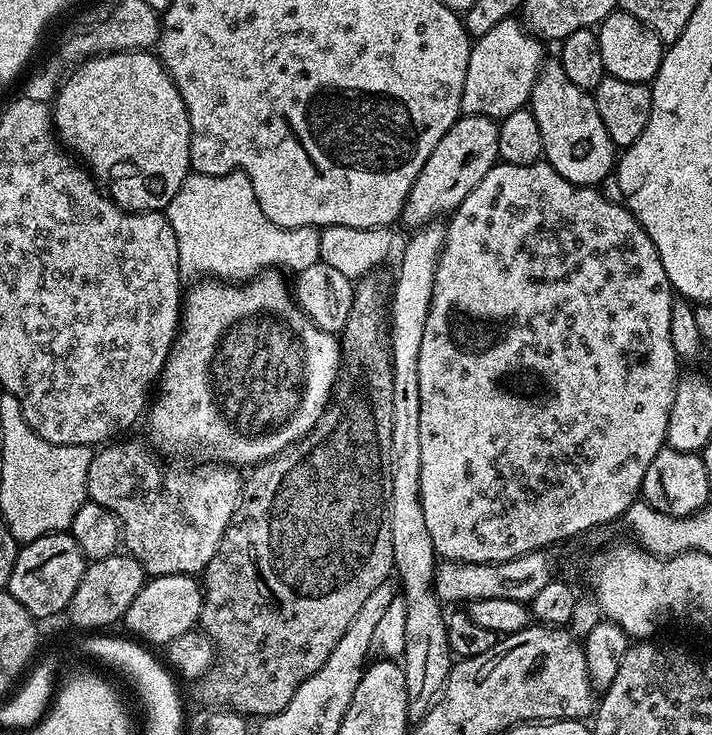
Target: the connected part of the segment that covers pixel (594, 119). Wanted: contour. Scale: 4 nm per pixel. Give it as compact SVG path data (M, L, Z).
M548 62L541 67L532 87L530 111L538 118L538 130L542 130L543 159L562 178L571 184L600 186L613 175L618 163L618 149L613 144L602 118L598 118L598 106L591 91L574 86L566 78L566 70L559 62Z

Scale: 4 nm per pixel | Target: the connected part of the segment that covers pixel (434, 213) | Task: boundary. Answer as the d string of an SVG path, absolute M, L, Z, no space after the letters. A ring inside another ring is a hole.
M465 116L442 134L442 142L430 150L430 158L426 158L426 166L414 178L414 186L406 198L404 208L400 212L402 224L408 230L423 228L437 218L447 217L486 178L486 174L498 163L498 130L499 123L488 116ZM441 216L441 217L440 217Z

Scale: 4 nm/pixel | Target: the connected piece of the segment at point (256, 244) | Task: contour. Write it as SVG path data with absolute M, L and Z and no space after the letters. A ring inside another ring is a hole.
M201 172L189 174L182 182L178 194L174 194L169 202L166 215L168 225L174 230L174 238L178 238L180 274L188 282L196 282L201 278L243 282L269 270L289 268L289 273L295 274L306 270L306 266L320 263L321 229L274 226L274 222L270 222L270 218L262 214L262 206L258 206L258 198L254 198L254 186L250 186L250 178L244 172L231 172L221 176Z

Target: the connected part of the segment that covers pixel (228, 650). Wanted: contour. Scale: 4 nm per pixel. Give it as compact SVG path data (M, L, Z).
M384 270L367 272L354 284L354 302L350 306L350 314L346 318L340 342L340 374L336 378L336 386L332 390L332 398L328 407L318 418L318 422L301 440L289 448L282 449L277 456L272 456L263 464L255 465L249 476L243 477L240 485L240 501L230 518L230 526L226 526L226 534L222 534L222 542L218 542L218 550L214 558L204 567L202 587L204 589L204 605L200 611L199 627L212 640L216 649L216 659L208 667L208 672L200 680L195 681L196 696L201 705L208 708L231 708L233 712L245 717L263 718L273 716L282 710L294 698L294 690L310 678L318 670L322 670L322 662L330 658L330 650L338 646L342 634L346 634L346 626L354 622L354 614L362 610L362 602L377 588L381 582L393 575L394 546L390 538L390 498L392 497L392 463L390 462L390 434L392 433L392 415L394 414L394 374L392 373L392 353L386 339L386 297L390 292L390 276Z

